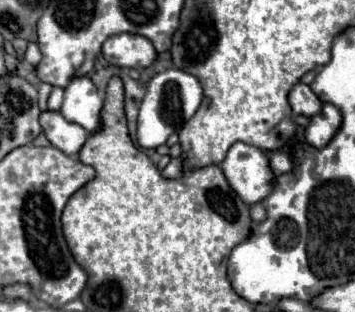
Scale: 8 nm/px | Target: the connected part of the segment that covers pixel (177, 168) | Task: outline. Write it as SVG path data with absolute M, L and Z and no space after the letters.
M175 158L175 160L171 160L169 164L167 164L167 168L161 172L165 178L179 178L181 174L183 174L183 160L181 158Z

